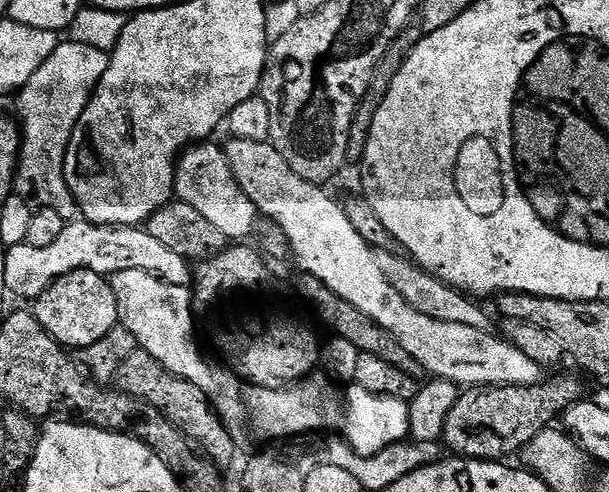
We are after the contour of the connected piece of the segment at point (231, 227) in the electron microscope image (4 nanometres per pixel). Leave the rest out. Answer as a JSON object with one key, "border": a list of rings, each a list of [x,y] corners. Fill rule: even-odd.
{"border":[[[196,144],[180,156],[175,171],[174,196],[189,203],[189,207],[194,207],[200,215],[205,215],[205,219],[209,219],[209,223],[214,223],[232,242],[239,243],[247,239],[251,232],[256,232],[255,224],[261,221],[261,214],[249,199],[249,195],[241,191],[229,167],[226,152],[220,146],[218,149],[211,144]]]}

